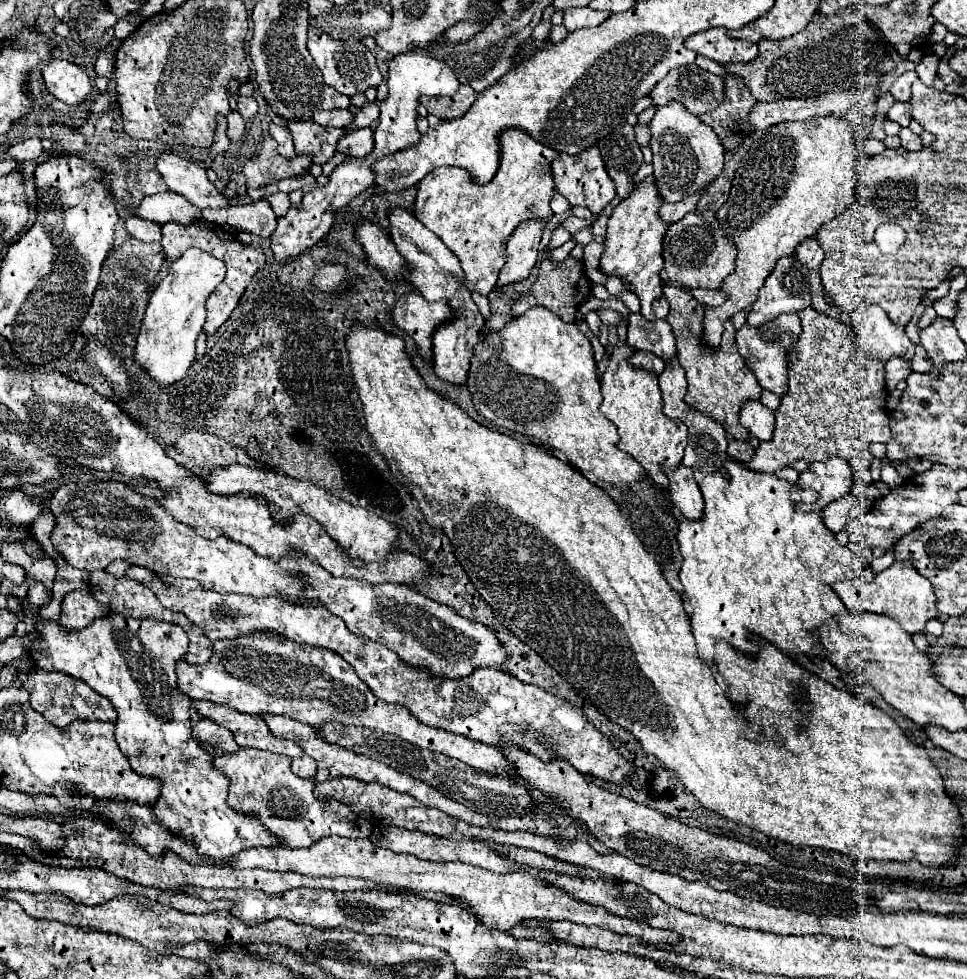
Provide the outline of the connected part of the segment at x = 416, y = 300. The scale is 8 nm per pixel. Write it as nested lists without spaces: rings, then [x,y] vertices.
[[[420,292],[400,296],[392,308],[394,324],[412,336],[418,354],[432,362],[432,334],[438,326],[456,318],[448,302],[428,302]]]

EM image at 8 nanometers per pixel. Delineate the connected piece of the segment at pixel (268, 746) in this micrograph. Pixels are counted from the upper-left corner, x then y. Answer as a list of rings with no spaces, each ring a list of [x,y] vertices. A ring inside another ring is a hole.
[[[192,702],[192,706],[196,708],[196,712],[202,718],[208,718],[224,728],[228,728],[234,734],[234,740],[238,746],[244,748],[260,748],[266,752],[274,752],[274,754],[284,754],[290,758],[302,756],[302,750],[294,744],[288,742],[284,738],[274,738],[272,734],[268,734],[266,722],[260,716],[252,716],[252,714],[242,714],[236,710],[228,710],[228,706],[216,706],[214,702]]]

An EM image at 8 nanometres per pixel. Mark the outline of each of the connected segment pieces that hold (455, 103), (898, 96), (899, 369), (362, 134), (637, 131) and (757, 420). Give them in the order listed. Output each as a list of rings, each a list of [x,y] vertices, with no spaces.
[[[460,86],[454,96],[421,96],[419,103],[424,104],[428,114],[438,116],[440,120],[452,120],[464,116],[472,106],[476,94],[470,86]]]
[[[904,72],[902,76],[898,76],[890,88],[890,94],[894,96],[894,100],[898,102],[908,102],[912,92],[910,92],[910,86],[918,80],[916,72]]]
[[[892,358],[892,362],[885,364],[885,382],[889,391],[895,389],[898,382],[905,380],[912,373],[910,366],[910,362],[900,362],[900,358]]]
[[[360,128],[354,132],[348,132],[336,146],[336,152],[348,154],[348,156],[366,156],[374,146],[372,130],[370,128]]]
[[[636,124],[634,126],[634,136],[636,136],[636,142],[640,144],[640,146],[648,146],[648,142],[650,142],[650,128],[648,128],[648,124]]]
[[[746,402],[740,412],[740,424],[758,440],[772,440],[774,414],[760,402]]]

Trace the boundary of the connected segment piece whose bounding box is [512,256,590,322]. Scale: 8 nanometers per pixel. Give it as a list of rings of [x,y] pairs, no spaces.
[[[568,256],[560,266],[556,266],[550,260],[542,260],[540,264],[540,272],[538,272],[538,280],[532,286],[532,292],[522,296],[520,300],[516,300],[512,304],[512,314],[520,316],[524,314],[528,308],[532,306],[544,306],[548,308],[552,314],[556,314],[562,322],[574,322],[574,316],[578,312],[578,306],[582,304],[582,300],[590,294],[590,280],[584,274],[584,266],[578,264],[572,256]]]

